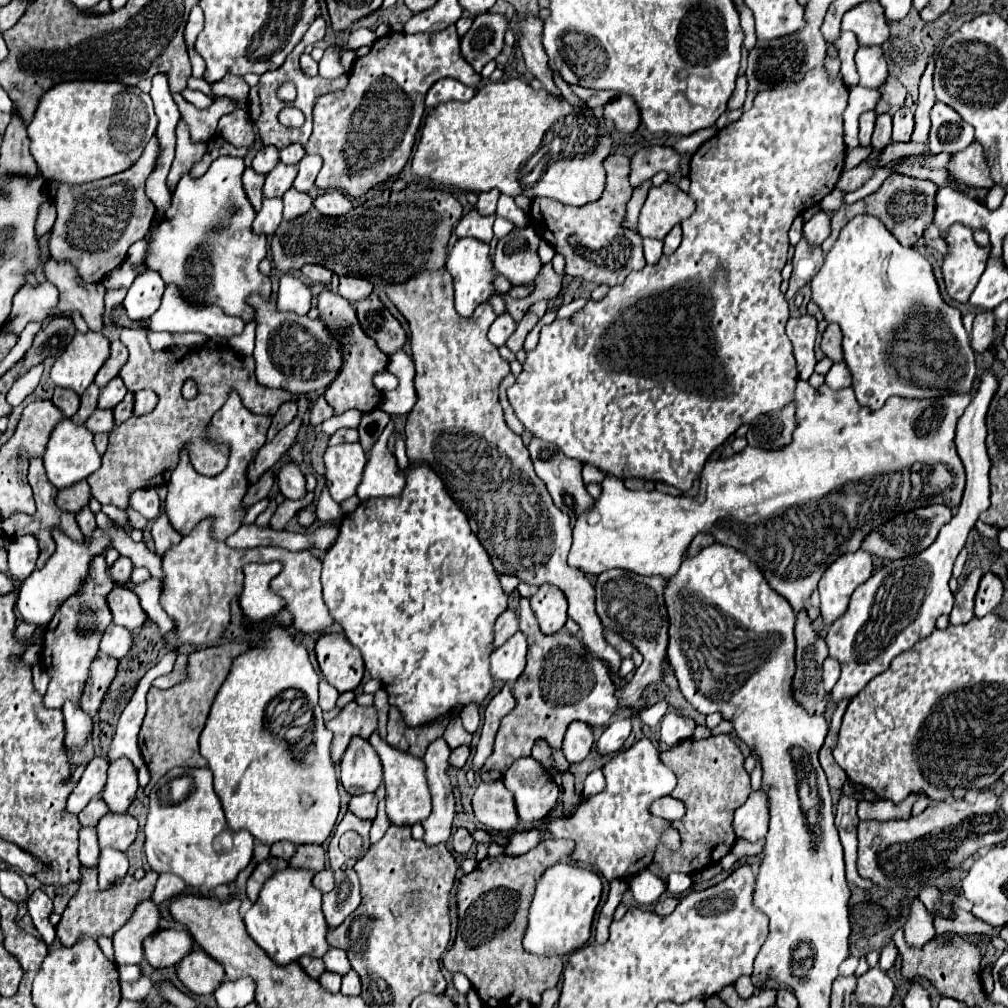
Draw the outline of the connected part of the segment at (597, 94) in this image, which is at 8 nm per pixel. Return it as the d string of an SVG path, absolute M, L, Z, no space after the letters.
M571 86L573 88L573 92L583 100L583 102L587 102L589 104L589 108L591 110L595 110L595 108L603 108L609 100L613 100L617 94L615 92L601 92L601 90L587 90L587 88L579 88L579 86Z

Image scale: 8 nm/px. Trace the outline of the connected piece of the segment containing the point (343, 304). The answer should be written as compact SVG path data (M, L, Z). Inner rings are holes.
M325 288L319 296L319 312L321 312L319 318L325 320L327 328L331 330L331 334L335 336L335 340L339 342L339 346L343 350L343 370L339 372L337 380L325 392L329 406L333 408L335 416L339 416L339 414L343 414L345 410L351 410L351 408L355 408L363 414L371 412L381 402L381 392L371 384L371 378L387 368L389 358L377 348L377 344L371 338L367 338L367 334L359 326L355 308L345 298L341 298L339 294Z

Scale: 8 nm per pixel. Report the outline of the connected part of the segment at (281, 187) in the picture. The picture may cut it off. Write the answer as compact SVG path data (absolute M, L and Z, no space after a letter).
M277 164L275 170L271 170L265 178L265 186L263 186L263 194L267 198L271 196L283 196L287 192L287 188L293 186L293 180L297 176L297 166L287 166L287 164Z

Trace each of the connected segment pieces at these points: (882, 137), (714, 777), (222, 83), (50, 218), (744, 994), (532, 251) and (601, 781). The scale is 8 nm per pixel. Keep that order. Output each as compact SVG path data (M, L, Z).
M879 114L875 122L875 130L871 136L871 146L875 150L885 148L891 142L891 114Z
M709 736L703 740L683 740L679 746L661 752L661 762L669 766L677 776L677 786L671 792L673 798L685 802L685 816L671 822L671 826L681 836L679 850L667 850L665 846L655 848L655 862L665 874L683 872L695 874L731 852L735 844L735 834L731 828L733 812L743 806L751 794L749 774L743 768L743 754L731 736Z
M225 76L213 86L215 94L225 94L225 96L247 96L249 94L249 84L243 80L243 76Z
M45 200L39 206L39 216L37 216L37 222L35 222L35 238L45 236L51 230L53 222L55 222L55 206L51 204L51 200Z
M743 976L743 978L739 978L737 982L735 982L735 988L737 988L737 992L739 992L739 996L741 998L749 998L751 994L753 994L753 984L751 984L751 978L749 976Z
M533 226L523 230L513 228L507 236L499 238L493 254L497 272L511 284L531 284L541 270L541 260L537 256L539 240Z
M601 769L591 772L584 782L584 788L582 791L583 797L588 798L597 794L597 792L601 792L601 790L604 790L605 784L605 778L603 778L603 772Z

